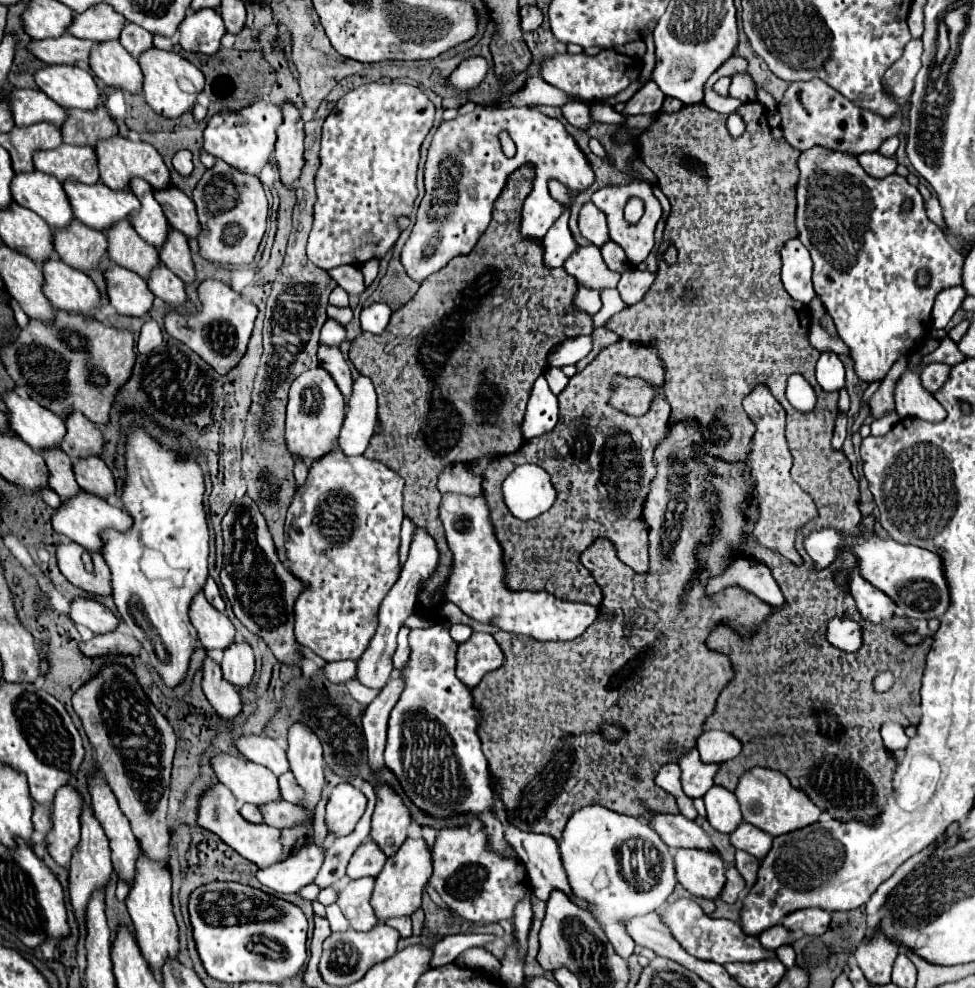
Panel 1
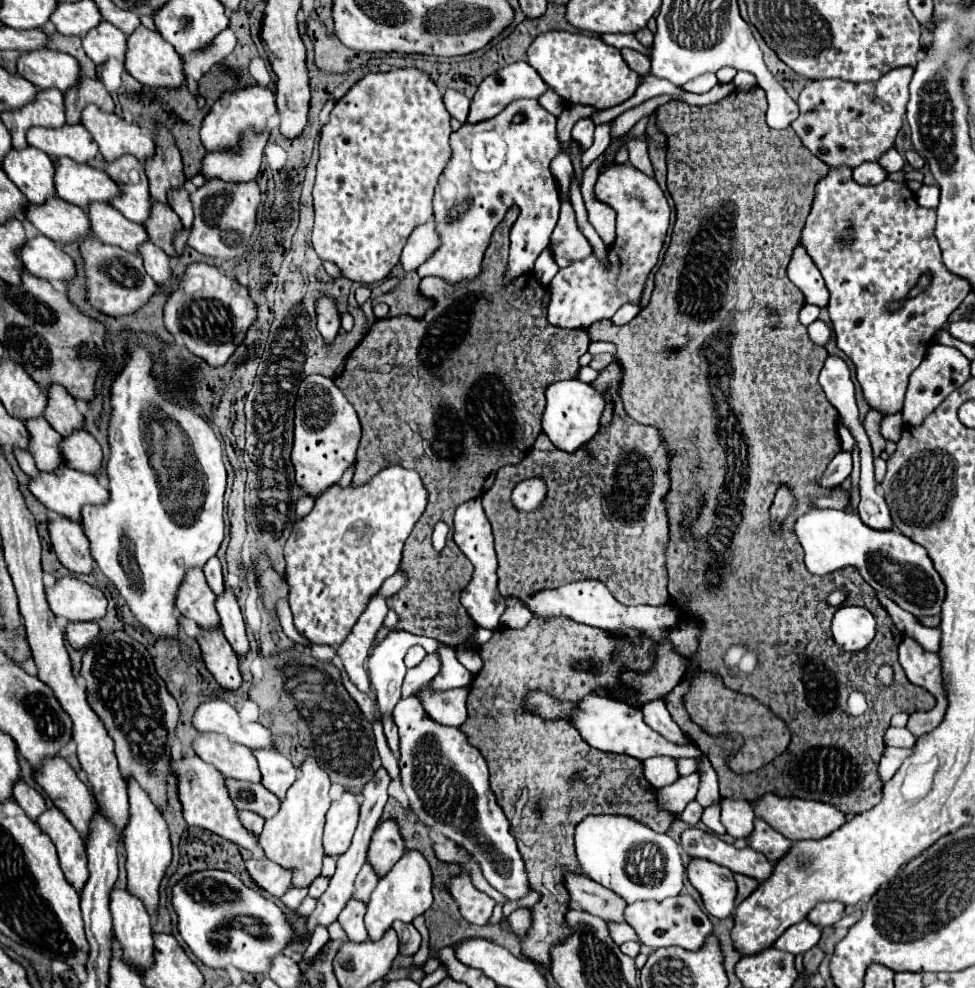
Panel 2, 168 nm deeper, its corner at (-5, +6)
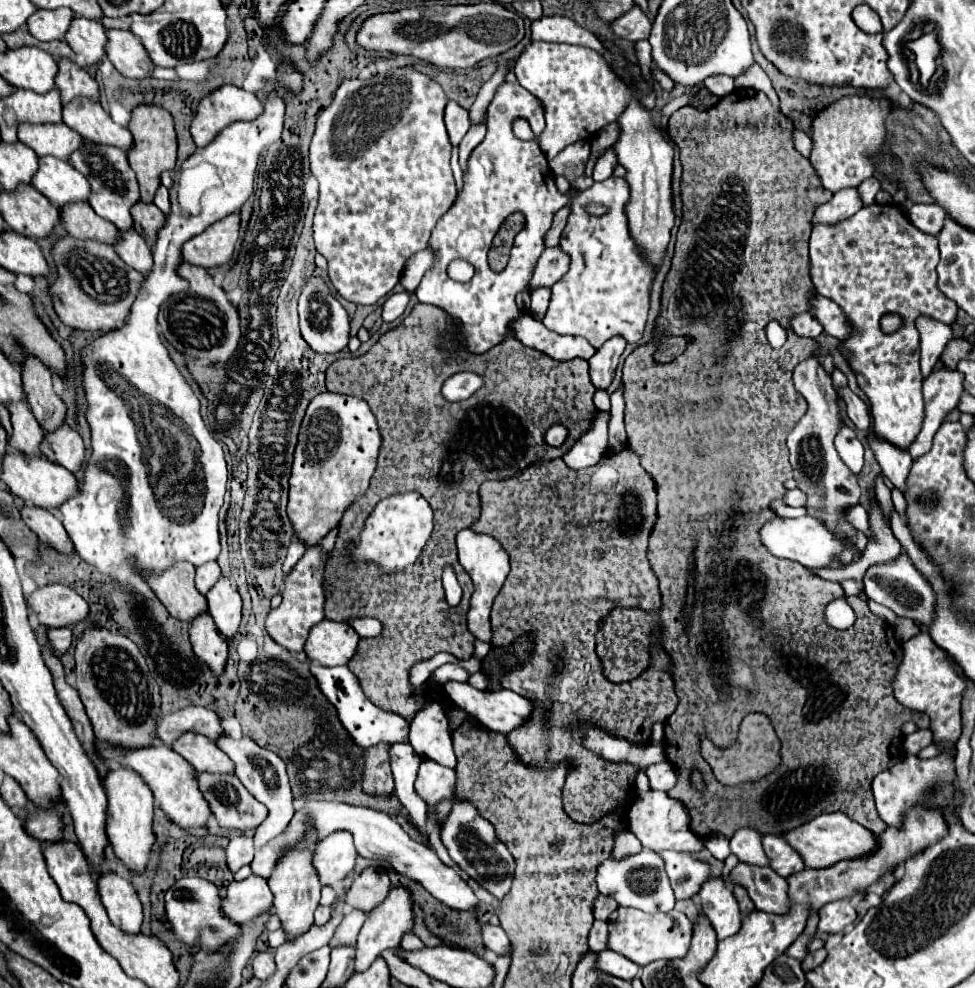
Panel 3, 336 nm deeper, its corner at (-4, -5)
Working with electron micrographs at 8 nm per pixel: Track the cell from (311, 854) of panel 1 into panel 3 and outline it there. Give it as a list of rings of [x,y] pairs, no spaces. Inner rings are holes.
[[[249,875],[243,881],[231,881],[227,887],[227,897],[223,899],[223,911],[235,923],[251,921],[273,909],[273,893],[267,879],[259,875]]]

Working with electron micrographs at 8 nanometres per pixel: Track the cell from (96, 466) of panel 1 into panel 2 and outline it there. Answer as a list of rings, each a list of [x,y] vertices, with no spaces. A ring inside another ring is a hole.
[[[80,428],[78,432],[72,432],[68,438],[62,440],[62,456],[64,456],[64,464],[68,464],[70,468],[76,468],[88,474],[100,472],[100,466],[102,466],[100,444],[84,428]]]

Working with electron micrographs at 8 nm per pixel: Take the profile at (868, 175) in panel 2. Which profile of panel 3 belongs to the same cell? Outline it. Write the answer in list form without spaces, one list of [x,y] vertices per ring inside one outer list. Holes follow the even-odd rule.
[[[857,187],[841,189],[833,195],[833,199],[817,209],[817,215],[813,217],[813,223],[819,219],[829,219],[829,223],[837,223],[837,219],[847,219],[849,215],[855,215],[863,207],[861,195]]]

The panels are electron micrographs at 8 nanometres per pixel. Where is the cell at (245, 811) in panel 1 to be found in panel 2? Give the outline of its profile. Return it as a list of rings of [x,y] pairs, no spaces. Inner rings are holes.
[[[238,812],[238,818],[240,818],[240,822],[242,822],[242,826],[244,828],[248,828],[248,832],[252,832],[254,836],[260,836],[260,832],[262,832],[262,826],[264,826],[264,818],[262,816],[258,816],[258,814],[254,814],[254,812]]]

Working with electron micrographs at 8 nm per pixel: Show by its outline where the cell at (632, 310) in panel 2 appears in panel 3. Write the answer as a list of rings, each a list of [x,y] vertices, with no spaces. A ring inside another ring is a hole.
[[[615,335],[613,339],[605,341],[601,349],[597,349],[597,353],[589,359],[589,375],[591,375],[591,383],[599,389],[607,389],[607,385],[611,383],[613,375],[615,375],[615,367],[619,361],[619,355],[623,353],[627,341],[621,335]]]

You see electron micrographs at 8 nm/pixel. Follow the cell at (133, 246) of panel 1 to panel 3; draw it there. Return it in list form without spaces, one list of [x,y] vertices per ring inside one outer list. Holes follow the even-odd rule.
[[[73,203],[73,207],[61,207],[61,215],[65,215],[61,221],[69,235],[77,239],[91,239],[107,245],[119,243],[121,231],[107,219],[99,217],[89,203]]]

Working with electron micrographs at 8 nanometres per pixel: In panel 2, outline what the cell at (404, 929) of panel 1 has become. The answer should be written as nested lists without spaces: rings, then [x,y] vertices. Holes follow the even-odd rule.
[[[398,920],[394,922],[392,928],[394,928],[396,934],[398,934],[400,954],[402,954],[402,956],[414,956],[414,954],[418,952],[418,948],[420,948],[420,942],[422,942],[418,930],[416,930],[412,924],[404,924],[404,922],[398,922]]]

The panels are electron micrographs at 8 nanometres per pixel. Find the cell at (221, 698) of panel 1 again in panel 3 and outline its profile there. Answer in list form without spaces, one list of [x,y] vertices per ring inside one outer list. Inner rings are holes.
[[[203,613],[189,625],[189,639],[195,655],[207,663],[215,677],[225,673],[227,665],[227,639],[217,631],[209,613]]]

